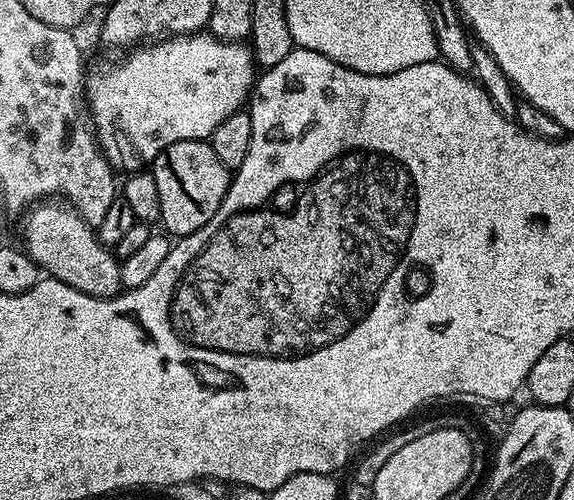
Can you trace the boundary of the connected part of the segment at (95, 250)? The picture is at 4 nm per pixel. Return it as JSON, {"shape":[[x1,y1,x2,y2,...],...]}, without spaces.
{"shape":[[36,206,30,212,32,215,23,227,23,235,27,238,25,250,31,256,31,260,50,278,61,281,94,299,111,299,120,294,120,264,108,248,97,242,96,232,72,214,66,206,43,206]]}

